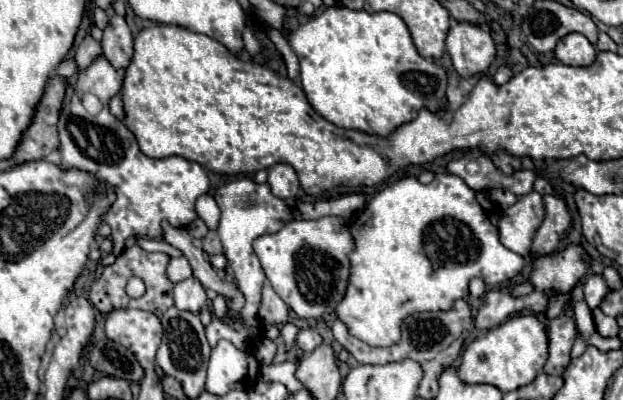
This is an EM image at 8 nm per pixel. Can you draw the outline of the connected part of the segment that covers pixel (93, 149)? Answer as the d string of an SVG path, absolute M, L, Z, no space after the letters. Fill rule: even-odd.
M100 56L98 60L92 62L92 66L88 66L78 74L72 104L64 108L58 120L60 154L62 154L60 166L88 170L96 178L114 186L116 190L116 202L104 214L104 222L112 228L112 242L116 256L124 250L124 242L130 236L162 238L164 220L174 228L186 228L192 220L198 218L194 208L196 198L200 194L206 194L210 188L206 168L202 168L198 162L180 156L156 160L142 154L136 136L108 110L110 98L114 98L120 92L120 88L122 88L122 78L112 68L112 64L104 56ZM86 92L92 92L102 100L104 110L98 116L90 116L84 110L82 94ZM94 130L102 134L94 134Z

